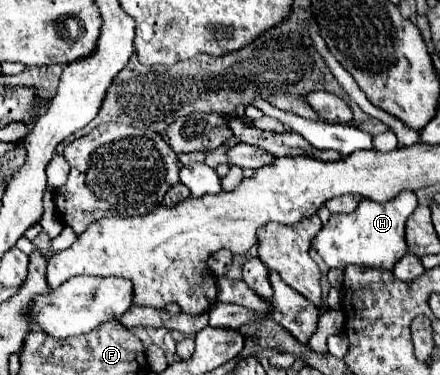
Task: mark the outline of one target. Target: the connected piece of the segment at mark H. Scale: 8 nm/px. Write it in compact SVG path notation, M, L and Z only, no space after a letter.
M402 191L388 203L376 203L362 199L360 207L350 215L330 215L330 221L314 239L314 247L322 255L328 267L344 269L352 263L364 263L368 267L378 267L390 271L392 265L408 253L404 241L404 223L418 207L418 197L412 191Z

